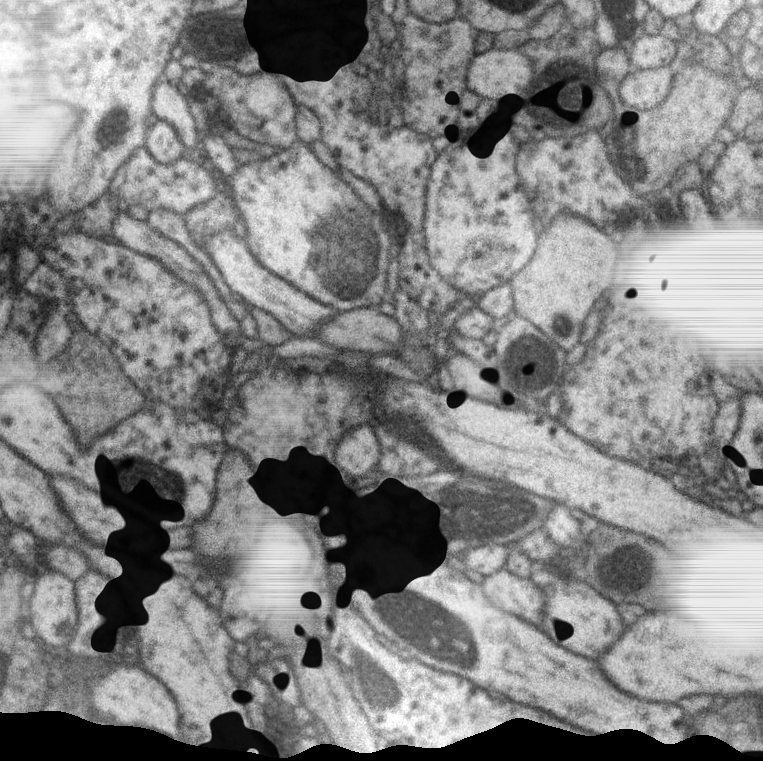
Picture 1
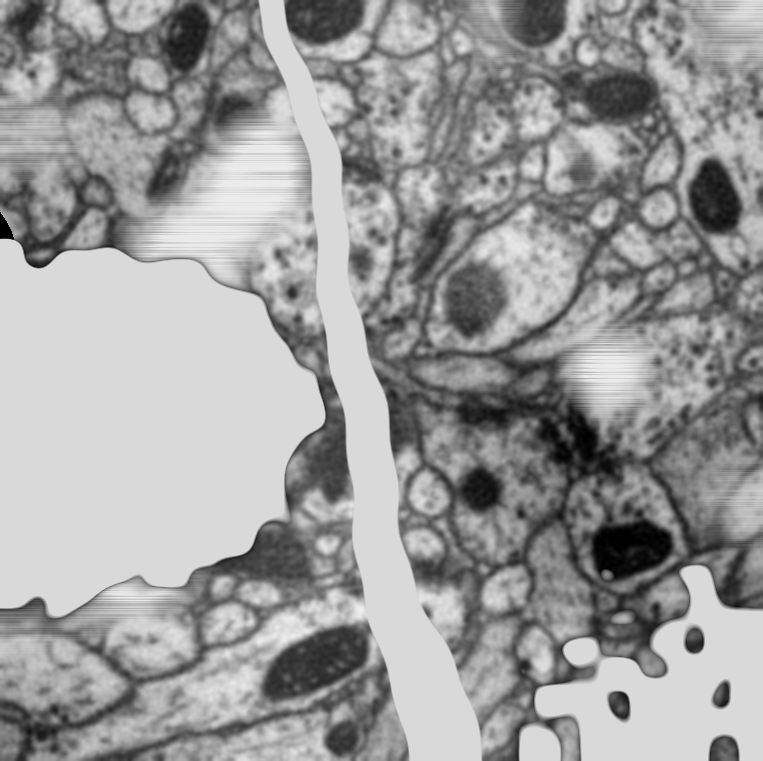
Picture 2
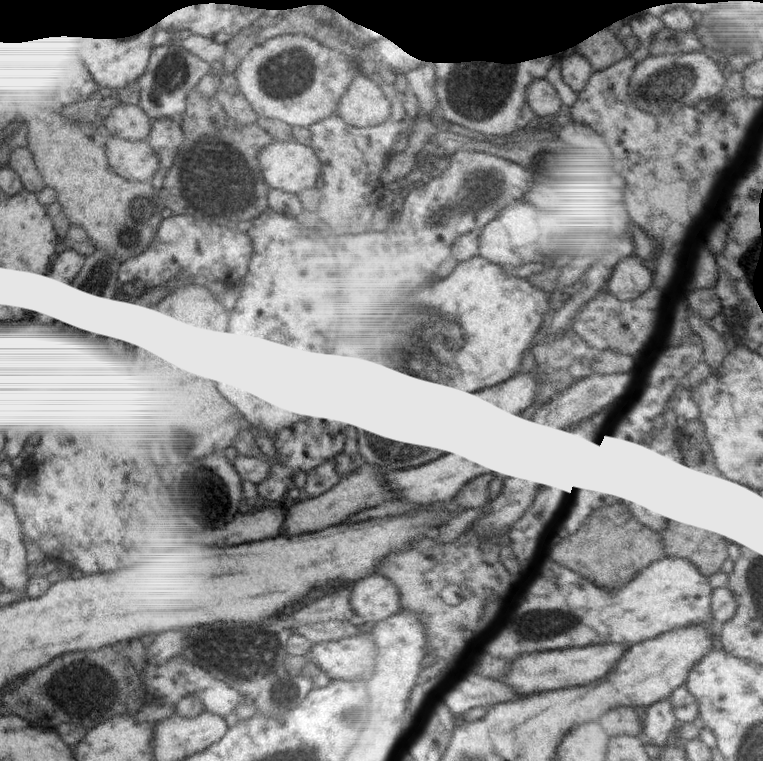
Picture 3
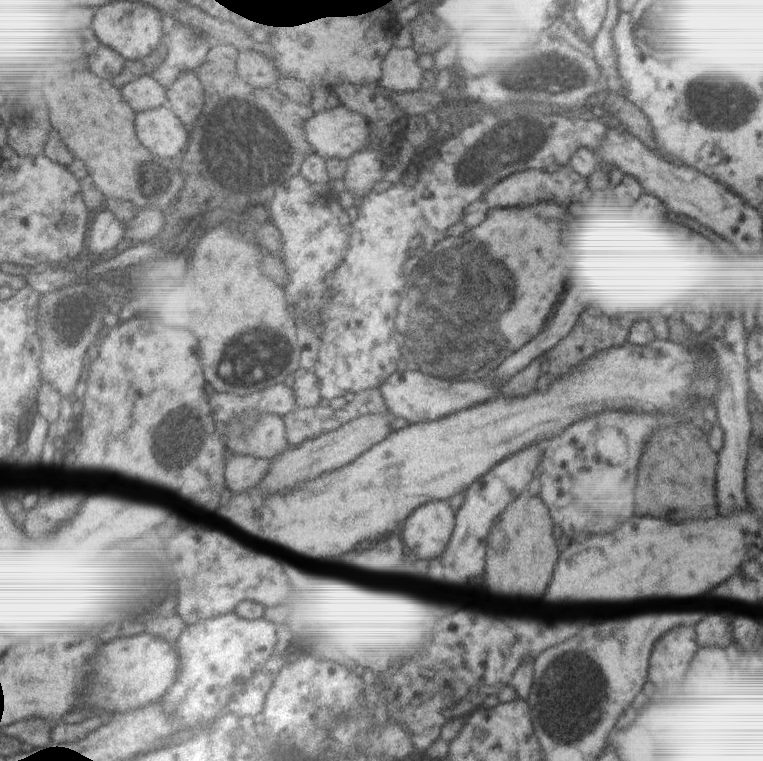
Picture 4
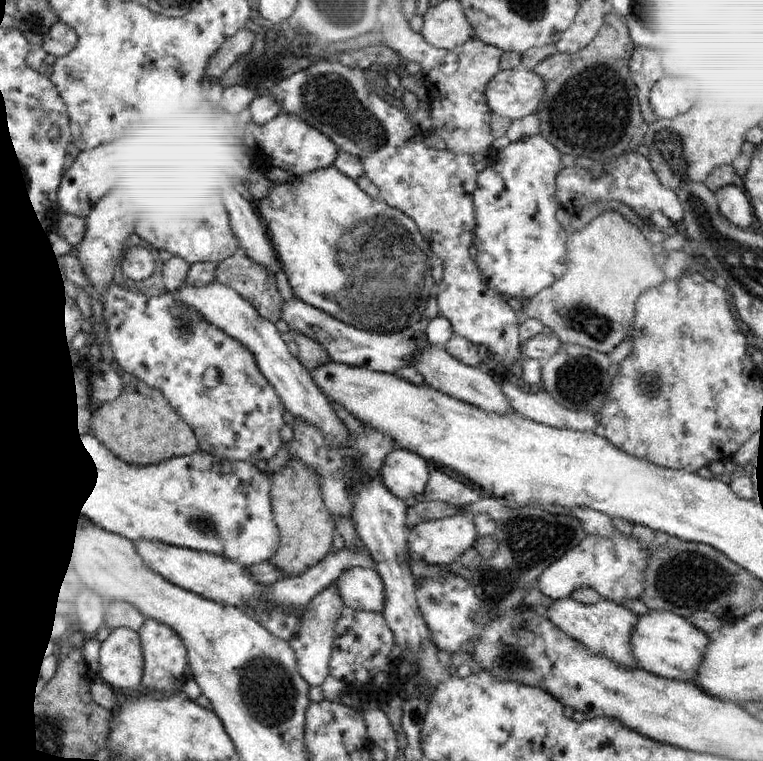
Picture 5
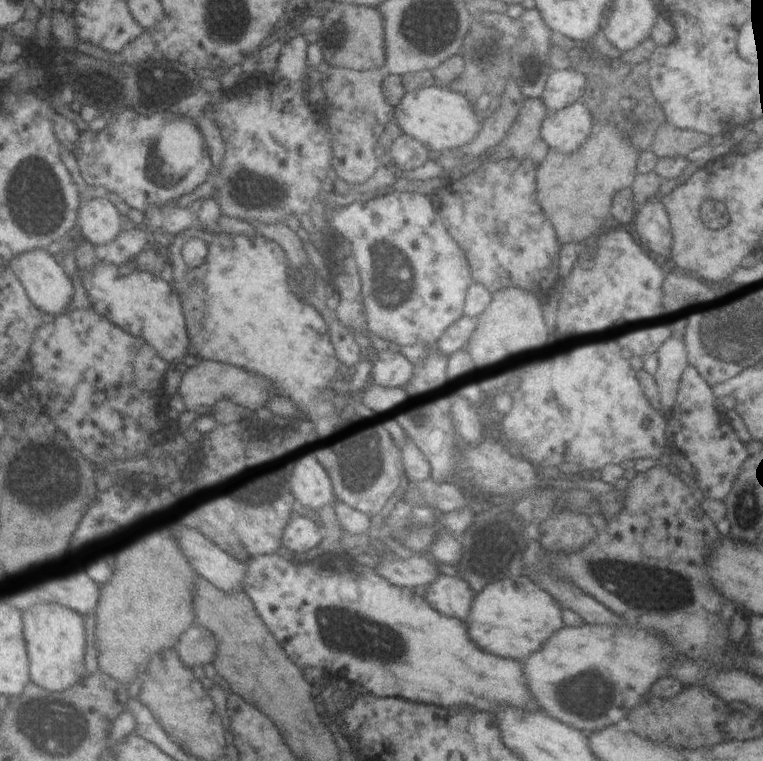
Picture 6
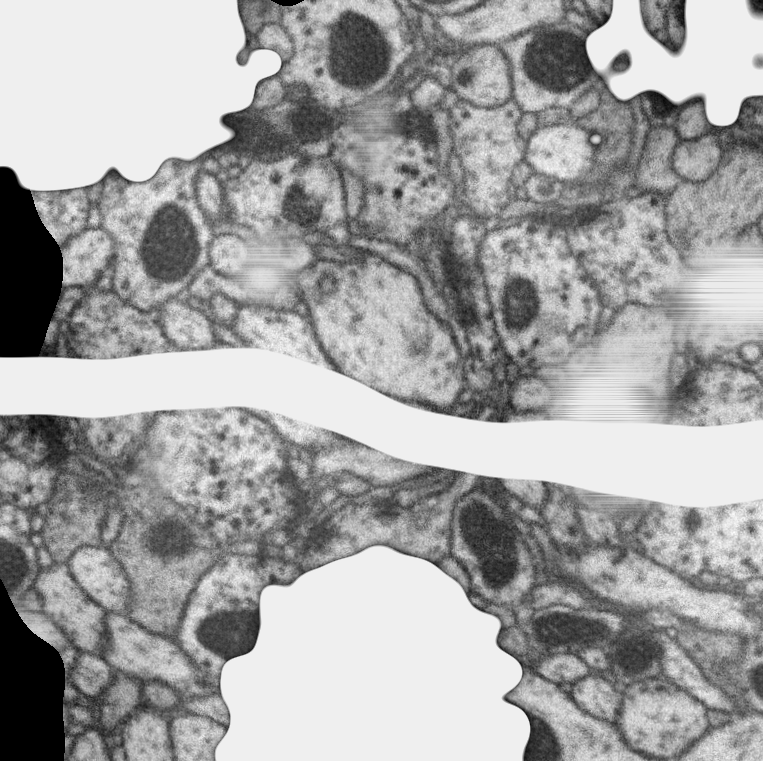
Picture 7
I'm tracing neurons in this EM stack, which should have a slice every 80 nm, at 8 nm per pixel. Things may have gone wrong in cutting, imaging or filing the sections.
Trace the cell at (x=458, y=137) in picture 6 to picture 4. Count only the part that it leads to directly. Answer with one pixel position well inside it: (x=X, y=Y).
(x=337, y=133)

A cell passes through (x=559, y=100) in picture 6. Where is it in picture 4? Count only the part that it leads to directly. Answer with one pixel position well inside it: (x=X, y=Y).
(x=144, y=93)

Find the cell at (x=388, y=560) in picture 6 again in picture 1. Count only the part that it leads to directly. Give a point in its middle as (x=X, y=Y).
(x=484, y=560)

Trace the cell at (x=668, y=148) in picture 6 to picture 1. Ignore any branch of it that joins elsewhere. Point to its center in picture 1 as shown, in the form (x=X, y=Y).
(x=750, y=104)

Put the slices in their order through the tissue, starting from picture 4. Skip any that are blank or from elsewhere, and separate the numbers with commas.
4, 5, 3, 1, 2, 7, 6

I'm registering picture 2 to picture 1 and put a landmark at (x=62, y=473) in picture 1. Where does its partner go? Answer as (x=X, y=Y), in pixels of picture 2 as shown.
(x=716, y=549)

